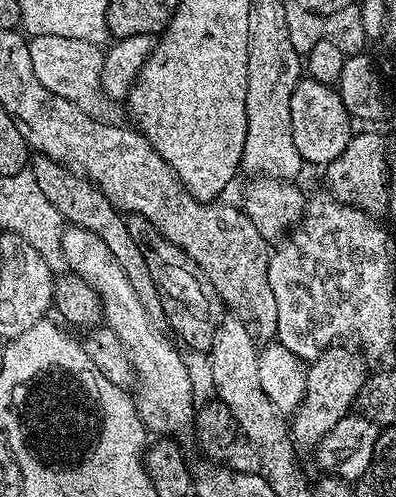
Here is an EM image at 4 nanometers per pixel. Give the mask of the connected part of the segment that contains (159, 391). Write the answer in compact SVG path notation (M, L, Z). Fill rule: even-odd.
M68 225L61 238L61 248L64 249L67 270L81 276L81 280L97 292L103 305L103 322L117 332L129 354L139 390L139 394L134 395L135 407L143 425L155 436L180 436L186 430L188 433L195 420L197 401L191 387L191 374L182 356L175 351L176 343L166 333L159 334L163 332L151 323L145 308L141 308L141 300L137 300L137 292L133 292L133 284L129 284L125 272L113 260L113 254L99 236L93 236L93 232L80 226Z

